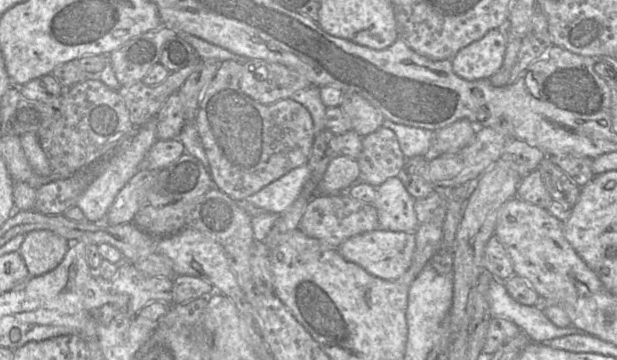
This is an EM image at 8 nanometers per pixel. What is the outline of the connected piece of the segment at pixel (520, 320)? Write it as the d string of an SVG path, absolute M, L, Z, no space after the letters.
M493 278L489 284L488 300L491 317L499 317L513 322L520 328L521 333L524 333L530 341L548 344L549 341L557 337L571 334L586 334L574 326L560 328L554 325L543 313L543 304L539 306L520 304L508 294L504 281L499 281L497 278Z

